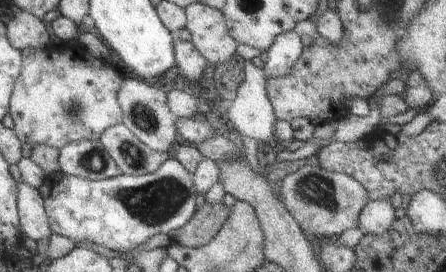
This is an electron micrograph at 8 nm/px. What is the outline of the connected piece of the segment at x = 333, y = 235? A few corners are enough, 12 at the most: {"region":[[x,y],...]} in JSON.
{"region":[[303,165],[276,187],[314,251],[357,227],[356,180]]}

